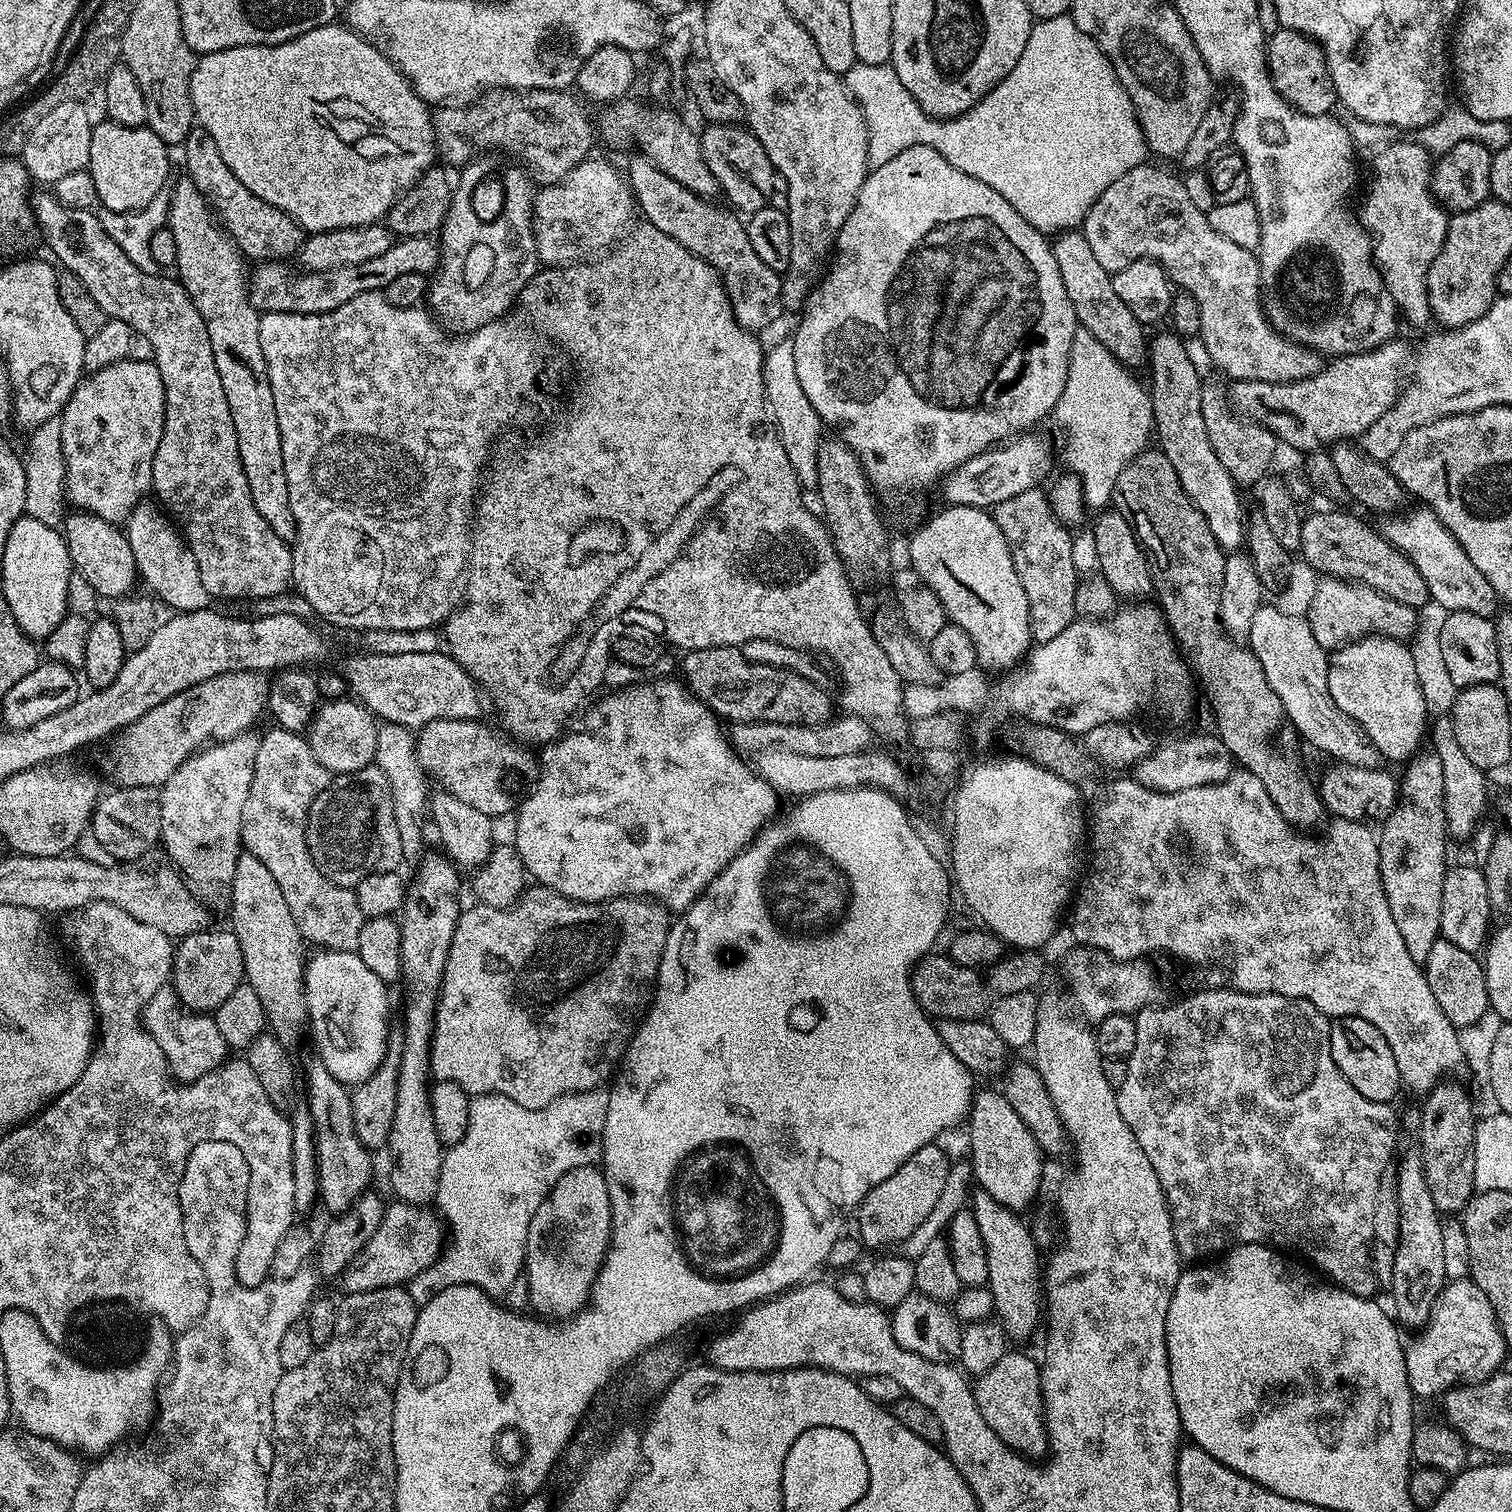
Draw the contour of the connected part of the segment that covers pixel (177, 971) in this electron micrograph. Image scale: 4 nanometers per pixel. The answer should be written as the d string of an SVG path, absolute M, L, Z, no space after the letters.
M207 928L192 932L177 943L173 951L170 984L185 1009L208 1014L214 1012L243 983L244 968L237 936L226 928Z

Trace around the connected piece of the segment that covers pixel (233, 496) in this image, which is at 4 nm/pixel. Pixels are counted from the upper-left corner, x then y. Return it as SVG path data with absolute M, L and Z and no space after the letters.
M65 208L64 215L64 265L63 271L72 272L78 278L82 278L82 286L90 290L90 298L102 306L105 317L113 320L121 320L134 330L146 334L150 338L152 347L152 360L158 366L162 374L162 386L166 394L166 414L164 415L164 429L162 430L162 442L158 442L158 450L154 454L154 466L152 467L152 492L155 499L170 513L171 519L182 529L183 537L188 542L190 550L198 560L198 569L202 578L202 586L208 591L209 597L216 596L252 596L253 601L266 599L268 596L287 593L292 584L292 548L289 541L278 538L274 530L270 530L270 525L266 523L266 518L258 514L258 506L254 506L254 498L250 494L250 482L246 482L246 470L242 470L242 458L238 454L238 434L234 430L234 418L230 418L230 405L226 402L226 393L222 390L222 378L218 378L218 366L214 366L214 350L210 350L210 334L206 334L206 322L202 322L202 314L194 306L194 302L186 294L186 290L180 284L179 279L171 278L167 280L164 274L146 274L134 266L118 250L114 238L102 230L99 215L95 211L87 208Z

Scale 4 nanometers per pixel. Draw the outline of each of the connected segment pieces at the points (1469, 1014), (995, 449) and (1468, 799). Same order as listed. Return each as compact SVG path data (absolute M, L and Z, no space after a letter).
M1441 938L1434 942L1434 946L1430 946L1430 954L1424 959L1422 967L1430 984L1430 994L1434 994L1434 1002L1438 1002L1442 1014L1456 1029L1465 1030L1471 1024L1478 1023L1484 1015L1489 1015L1484 970L1481 961L1473 953Z
M1024 434L1013 439L1007 446L993 446L988 451L962 462L962 466L958 466L939 481L938 489L944 495L945 505L961 504L991 510L1006 502L1006 498L1014 498L1014 494L1023 494L1025 490L1037 487L1051 464L1051 454L1032 434Z
M1440 714L1430 724L1430 748L1435 752L1438 762L1442 762L1442 786L1444 787L1444 813L1448 823L1449 837L1464 840L1476 828L1484 807L1488 804L1488 780L1485 769L1474 766L1470 758L1466 758L1462 746L1458 746L1458 738L1454 738L1452 717Z

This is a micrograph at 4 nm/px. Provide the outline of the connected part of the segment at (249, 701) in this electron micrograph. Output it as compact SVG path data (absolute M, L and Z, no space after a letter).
M227 672L214 678L206 678L206 682L198 682L198 686L182 690L170 698L166 698L148 713L143 714L137 721L115 737L116 745L108 756L108 768L121 788L163 788L164 783L186 762L196 755L201 748L221 740L232 740L234 737L247 733L248 728L256 720L259 712L263 713L268 707L268 686L270 680L262 672Z

